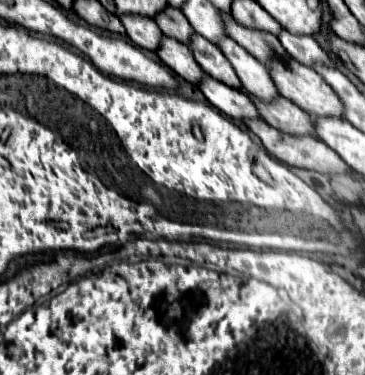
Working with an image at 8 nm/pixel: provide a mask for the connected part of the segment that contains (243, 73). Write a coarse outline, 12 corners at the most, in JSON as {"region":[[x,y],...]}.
{"region":[[232,38],[216,46],[254,96],[278,92],[266,66]]}

